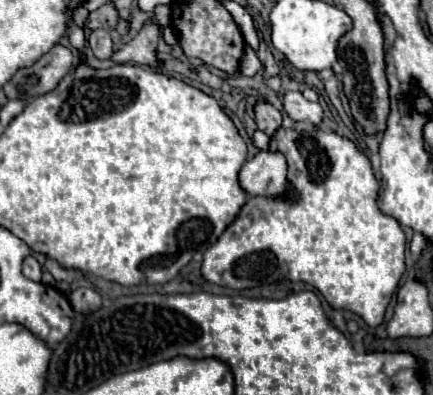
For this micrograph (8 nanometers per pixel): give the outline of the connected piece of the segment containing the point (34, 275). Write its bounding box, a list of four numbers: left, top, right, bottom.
[22,257,42,281]

